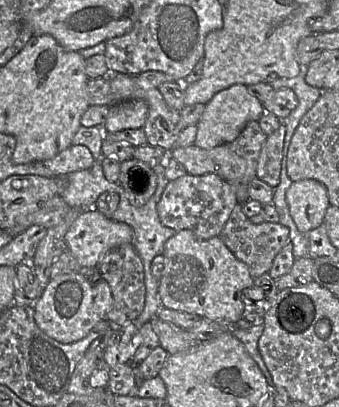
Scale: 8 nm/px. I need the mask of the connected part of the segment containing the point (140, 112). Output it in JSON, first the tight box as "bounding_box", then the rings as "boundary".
{"bounding_box":[103,100,148,133],"boundary":[[[128,100],[109,106],[103,131],[110,133],[126,129],[143,129],[148,115],[148,105],[142,100]]]}

